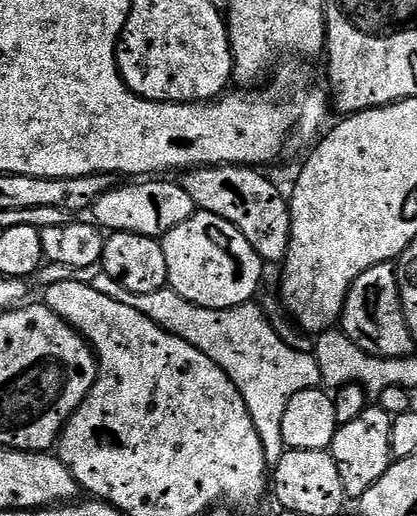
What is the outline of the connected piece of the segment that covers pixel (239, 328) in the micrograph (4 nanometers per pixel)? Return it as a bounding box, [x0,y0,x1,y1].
[119,287,321,468]

